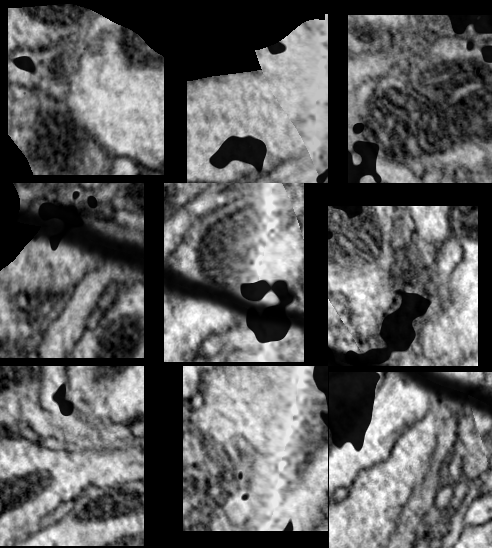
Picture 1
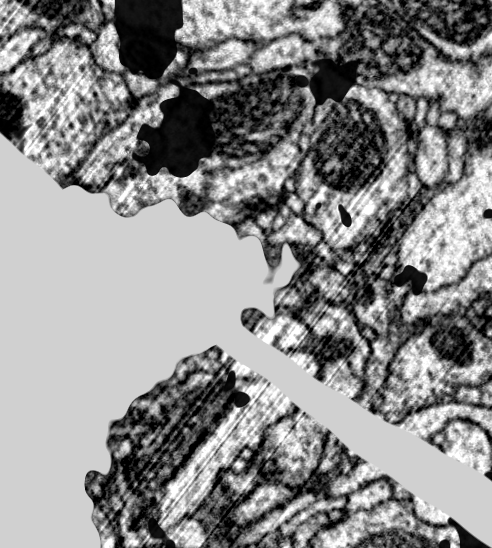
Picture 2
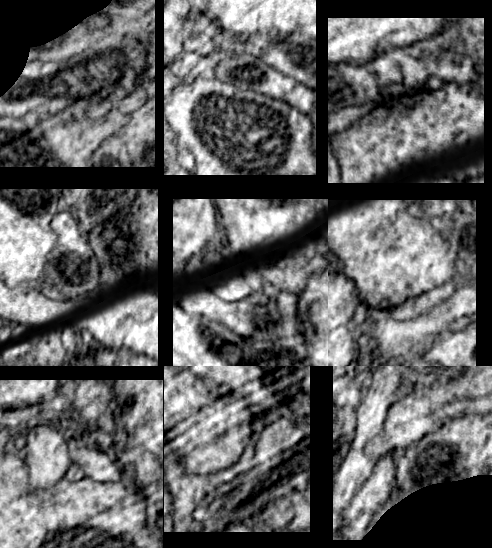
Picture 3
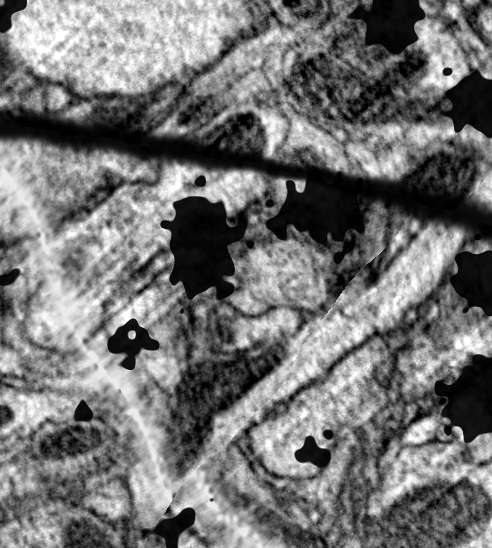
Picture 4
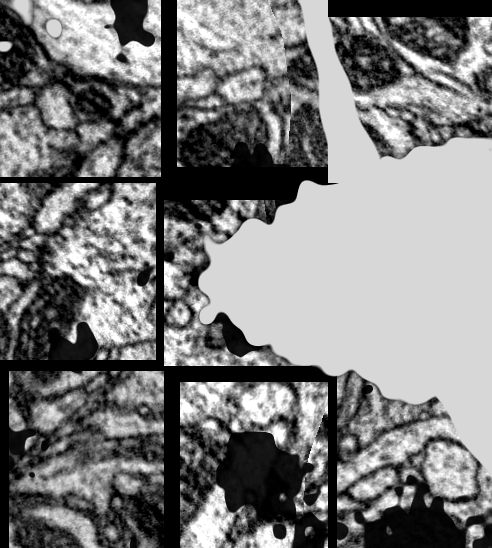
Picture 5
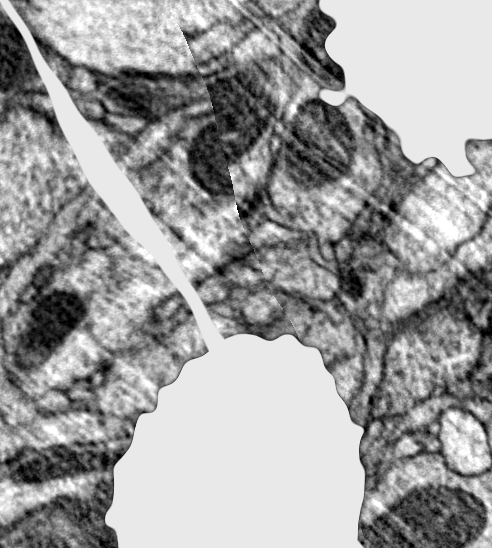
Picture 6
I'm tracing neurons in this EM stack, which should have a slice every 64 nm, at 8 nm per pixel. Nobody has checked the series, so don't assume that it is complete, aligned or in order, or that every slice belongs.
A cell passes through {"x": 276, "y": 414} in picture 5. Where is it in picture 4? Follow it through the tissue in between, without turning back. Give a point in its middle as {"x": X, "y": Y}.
{"x": 241, "y": 332}

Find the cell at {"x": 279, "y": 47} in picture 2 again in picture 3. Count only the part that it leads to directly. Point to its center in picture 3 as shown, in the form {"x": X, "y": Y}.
{"x": 186, "y": 61}

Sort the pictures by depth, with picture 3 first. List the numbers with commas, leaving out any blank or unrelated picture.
3, 4, 1, 6, 2, 5

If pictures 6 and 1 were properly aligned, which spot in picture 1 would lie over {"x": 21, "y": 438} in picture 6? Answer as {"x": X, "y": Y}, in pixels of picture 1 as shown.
{"x": 85, "y": 475}

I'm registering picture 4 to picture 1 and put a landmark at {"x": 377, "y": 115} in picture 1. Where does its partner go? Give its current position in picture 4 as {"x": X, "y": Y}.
{"x": 301, "y": 80}

